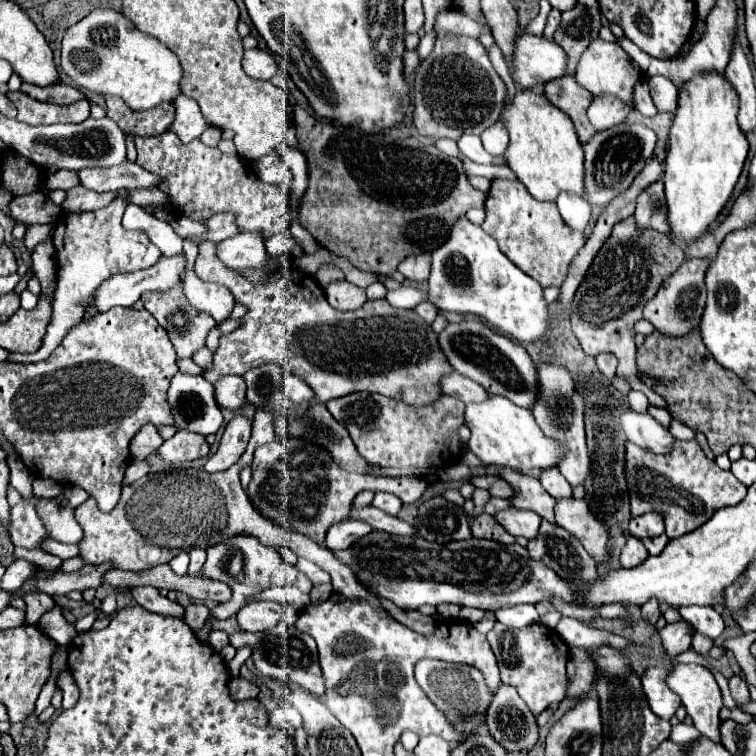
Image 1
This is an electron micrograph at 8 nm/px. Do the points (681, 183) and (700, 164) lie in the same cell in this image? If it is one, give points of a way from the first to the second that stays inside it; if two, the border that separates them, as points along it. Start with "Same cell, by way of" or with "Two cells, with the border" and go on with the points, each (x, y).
Same cell, by way of (688, 176)

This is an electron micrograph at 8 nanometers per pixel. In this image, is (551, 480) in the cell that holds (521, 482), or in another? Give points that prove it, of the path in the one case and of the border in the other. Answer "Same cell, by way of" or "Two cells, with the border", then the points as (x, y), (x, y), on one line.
Two cells, with the border (539, 479), (541, 485), (549, 492), (549, 495), (551, 495), (551, 497), (554, 497), (557, 500)

